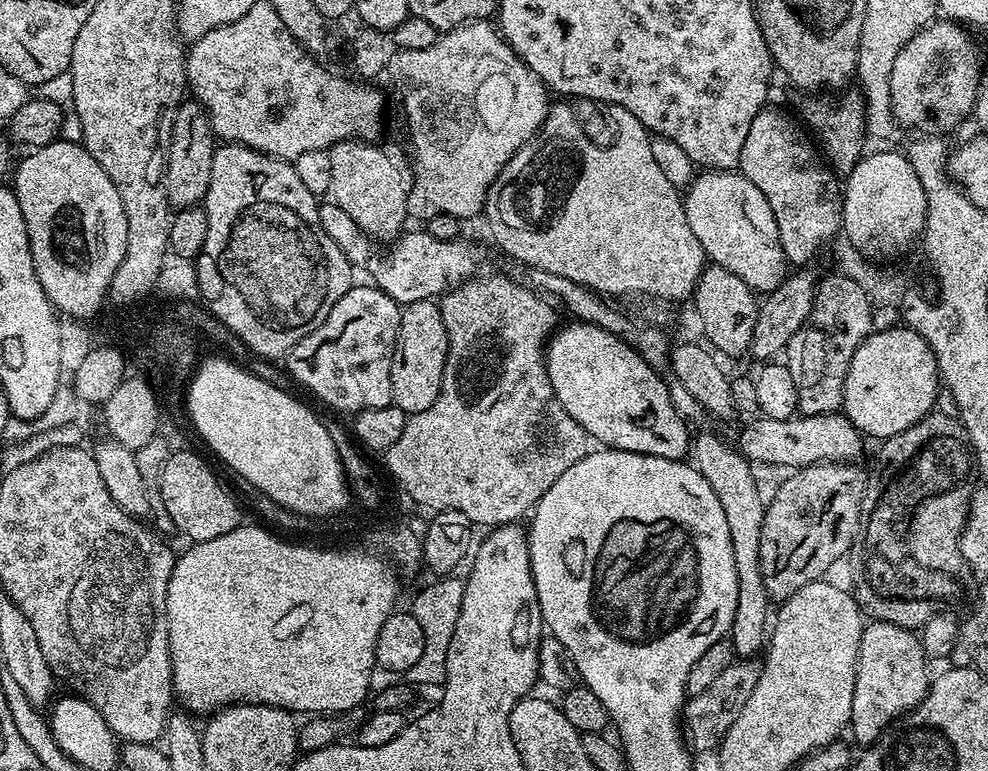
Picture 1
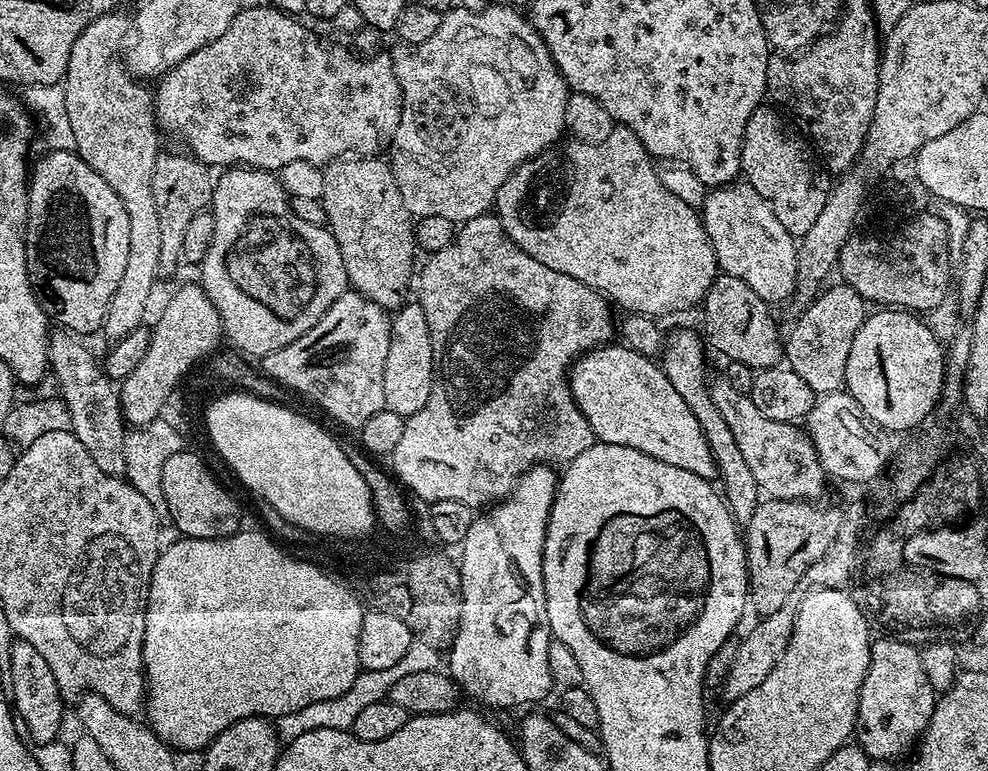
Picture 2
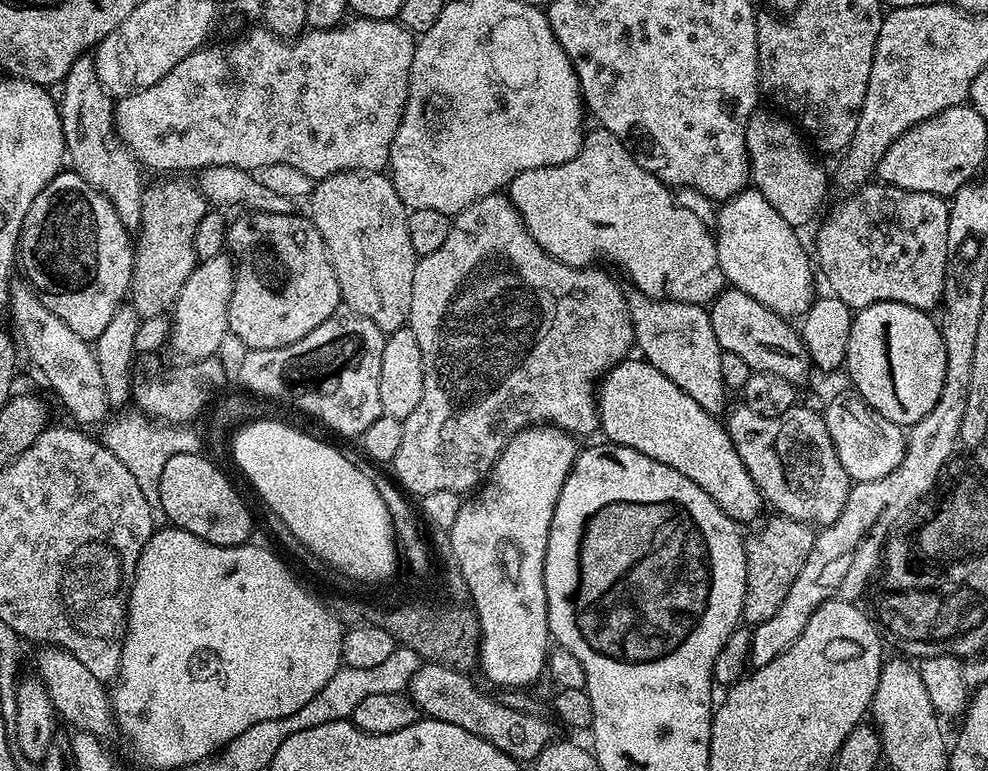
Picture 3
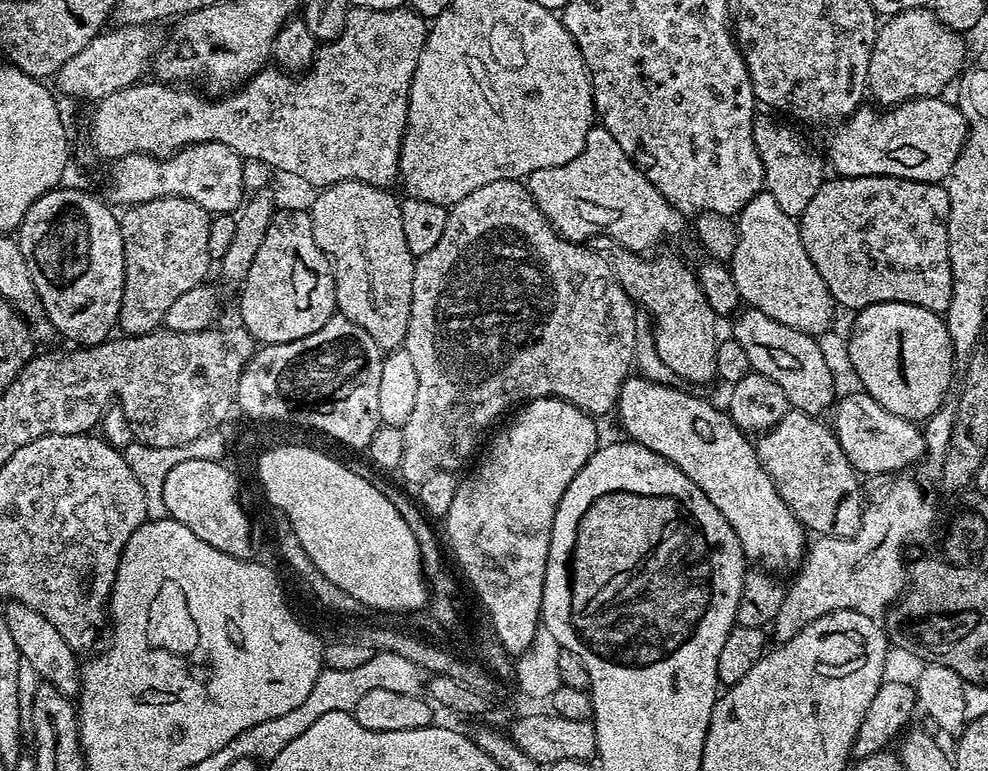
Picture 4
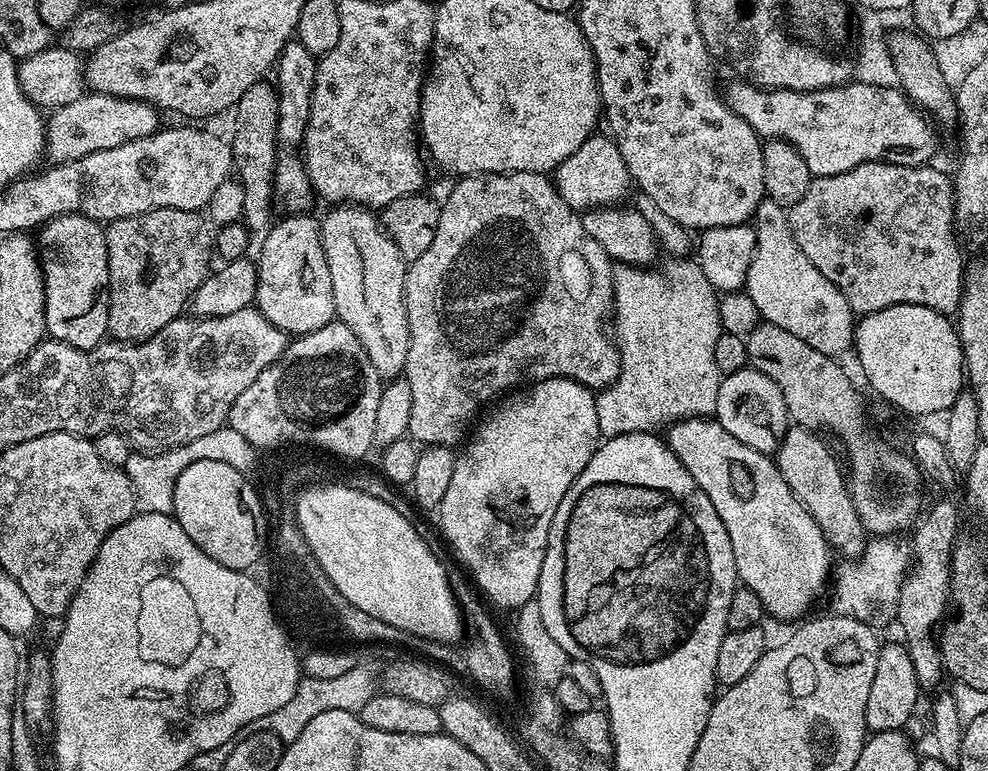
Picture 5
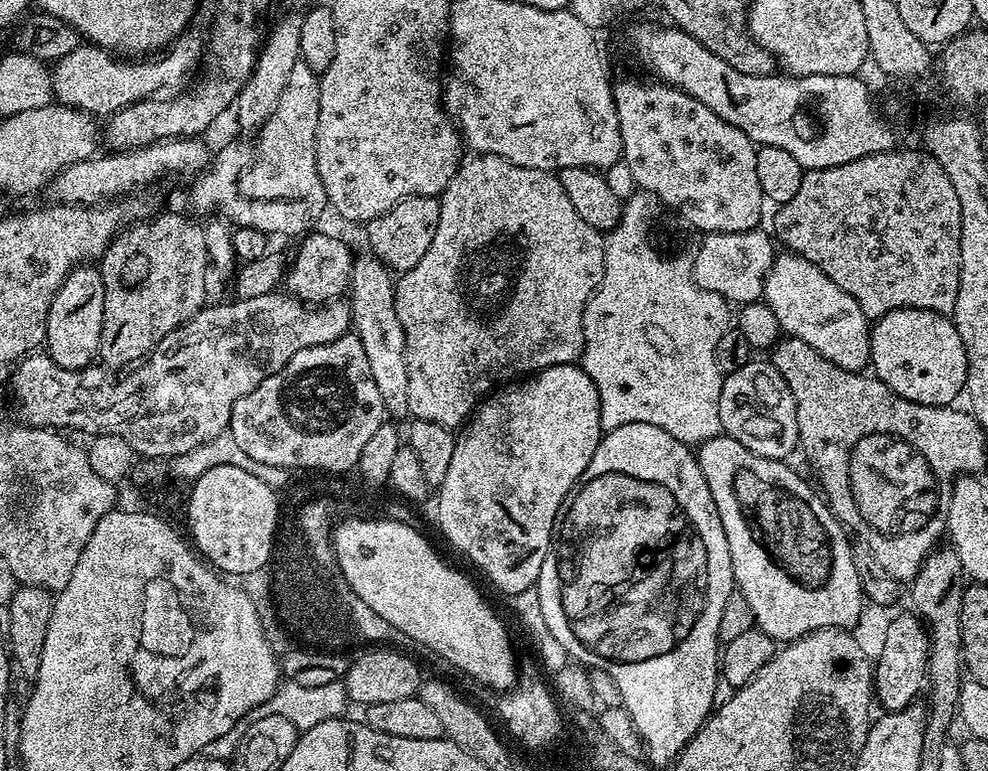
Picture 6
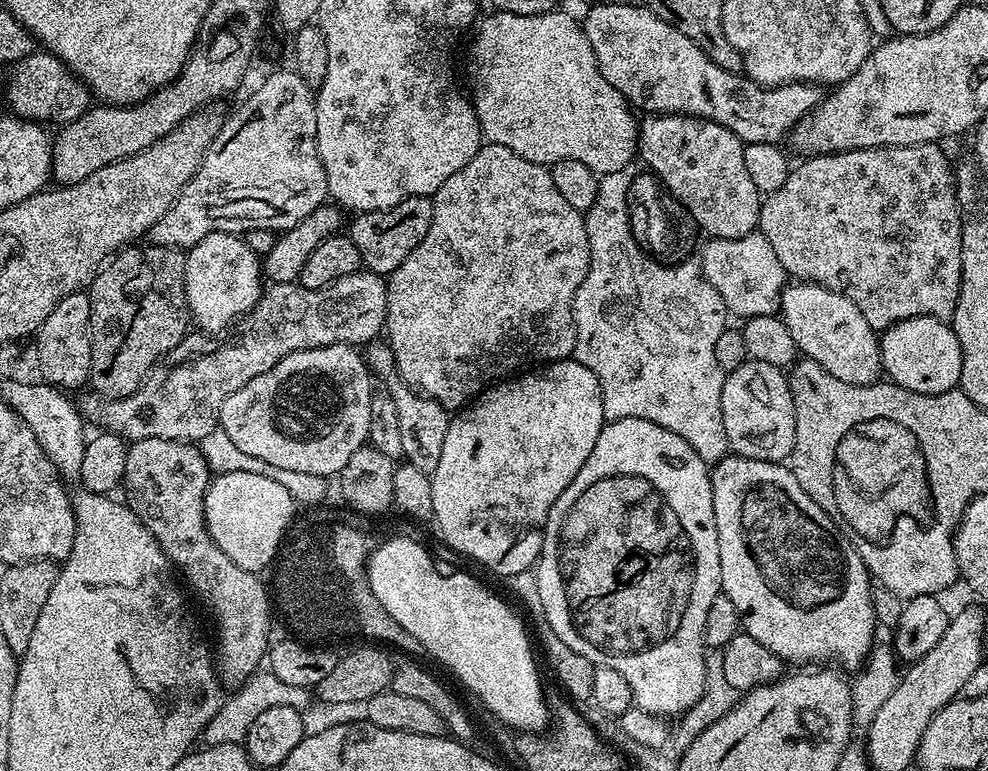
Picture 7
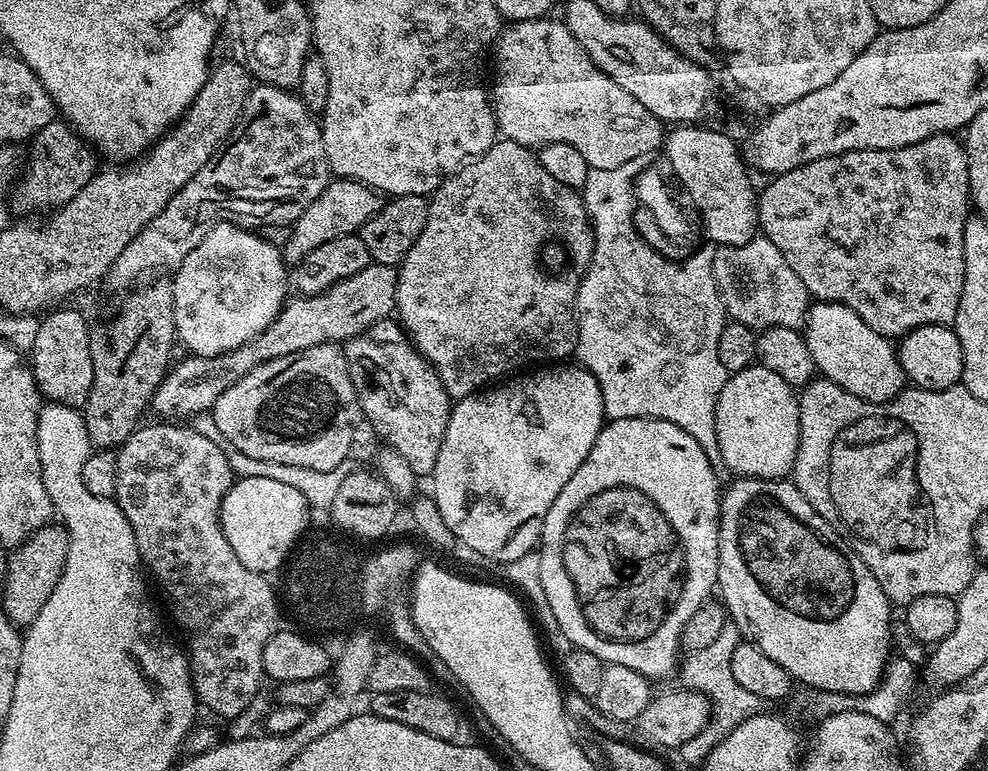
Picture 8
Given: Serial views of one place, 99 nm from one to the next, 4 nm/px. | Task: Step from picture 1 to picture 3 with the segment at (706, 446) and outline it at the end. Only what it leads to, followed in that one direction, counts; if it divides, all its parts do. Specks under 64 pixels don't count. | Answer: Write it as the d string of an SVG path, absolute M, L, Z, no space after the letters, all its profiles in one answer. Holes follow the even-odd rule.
M635 286L625 291L624 297L630 310L634 344L638 352L640 348L639 355L666 374L678 390L690 394L702 410L719 417L725 411L726 389L722 382L722 352L718 338L714 338L714 326L710 326L709 309L698 304L680 304L677 300L647 296Z

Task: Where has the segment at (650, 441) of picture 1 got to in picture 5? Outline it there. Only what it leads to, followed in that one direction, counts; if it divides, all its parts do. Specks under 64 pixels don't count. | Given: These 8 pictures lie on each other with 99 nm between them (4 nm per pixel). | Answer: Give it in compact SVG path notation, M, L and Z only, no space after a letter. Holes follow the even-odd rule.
M703 416L677 420L667 429L666 443L678 462L690 470L694 482L706 490L706 498L714 502L730 534L730 546L734 546L739 583L758 594L769 617L799 621L812 600L829 587L834 549L810 510L786 486L775 459L738 442L719 420Z

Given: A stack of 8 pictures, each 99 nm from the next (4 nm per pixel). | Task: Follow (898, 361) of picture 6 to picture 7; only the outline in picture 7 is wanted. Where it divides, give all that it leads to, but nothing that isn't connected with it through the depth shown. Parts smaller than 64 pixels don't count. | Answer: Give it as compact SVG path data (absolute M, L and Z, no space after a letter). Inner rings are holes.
M933 316L906 318L883 329L880 336L883 375L891 383L918 394L942 394L957 387L962 374L962 346L951 323Z

